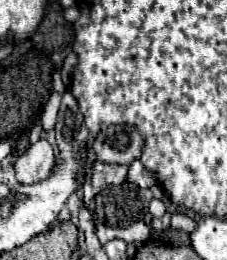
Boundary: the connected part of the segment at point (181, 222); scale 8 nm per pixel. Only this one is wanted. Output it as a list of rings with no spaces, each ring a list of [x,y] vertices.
[[[175,213],[171,217],[171,227],[174,229],[182,230],[190,234],[197,226],[198,224],[195,221],[184,214]]]

